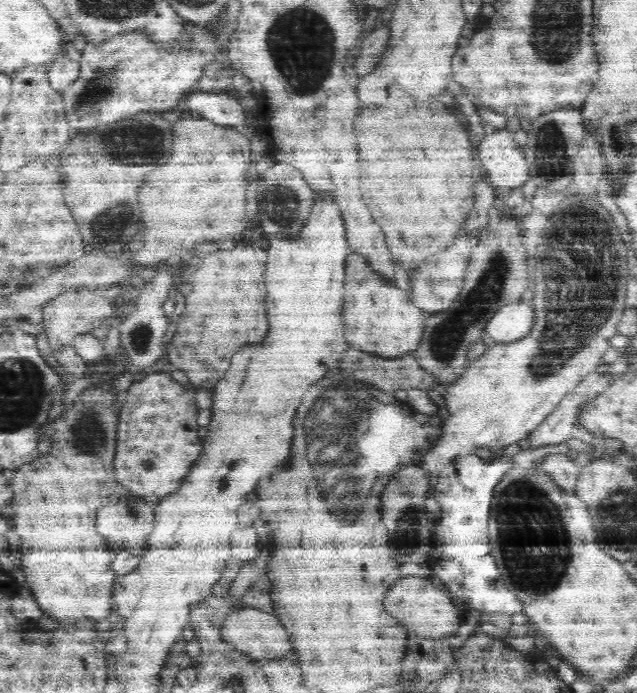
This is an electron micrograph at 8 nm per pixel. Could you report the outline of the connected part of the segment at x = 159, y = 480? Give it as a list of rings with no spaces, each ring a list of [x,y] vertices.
[[[156,368],[148,371],[146,378],[142,381],[132,383],[125,394],[117,430],[118,448],[114,460],[115,478],[116,482],[120,484],[121,490],[126,490],[125,493],[132,494],[134,499],[138,499],[150,507],[156,508],[162,503],[162,500],[180,492],[188,474],[195,467],[200,456],[204,454],[204,438],[198,432],[200,406],[196,405],[198,404],[197,390],[198,388],[190,381],[186,384],[178,382],[172,378],[171,372],[163,372]]]

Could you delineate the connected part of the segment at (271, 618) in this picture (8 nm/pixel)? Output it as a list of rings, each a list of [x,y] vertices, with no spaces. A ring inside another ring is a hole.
[[[249,606],[244,611],[236,612],[235,615],[226,619],[223,631],[224,636],[231,644],[258,661],[282,660],[294,652],[294,644],[290,640],[290,634],[284,628],[284,624],[280,622],[280,618],[276,616],[276,612],[264,612],[259,608]]]

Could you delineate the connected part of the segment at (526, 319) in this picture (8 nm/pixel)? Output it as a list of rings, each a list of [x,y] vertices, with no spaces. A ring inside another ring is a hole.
[[[518,299],[497,309],[488,320],[485,331],[497,343],[512,343],[526,338],[536,326],[536,321],[534,303]]]

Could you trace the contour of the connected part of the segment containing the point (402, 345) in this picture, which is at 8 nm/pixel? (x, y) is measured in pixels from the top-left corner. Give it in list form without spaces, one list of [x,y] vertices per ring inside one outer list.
[[[360,256],[350,258],[344,286],[346,294],[352,298],[352,304],[344,304],[346,340],[350,346],[366,352],[376,352],[382,358],[394,359],[410,355],[420,348],[428,314],[421,308],[416,308],[402,290],[382,284],[382,280],[378,280],[378,276],[366,266]]]

